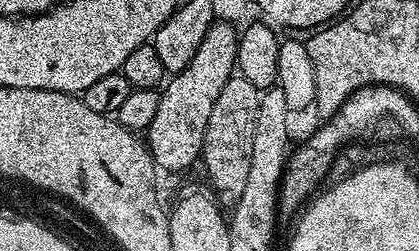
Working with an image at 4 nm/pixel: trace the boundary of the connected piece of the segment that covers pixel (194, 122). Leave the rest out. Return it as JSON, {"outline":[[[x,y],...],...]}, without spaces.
{"outline":[[[221,20],[214,21],[195,57],[187,68],[166,83],[158,111],[145,132],[145,143],[160,171],[179,172],[200,159],[208,117],[215,106],[216,97],[223,92],[227,80],[234,77],[237,62],[238,31]]]}

